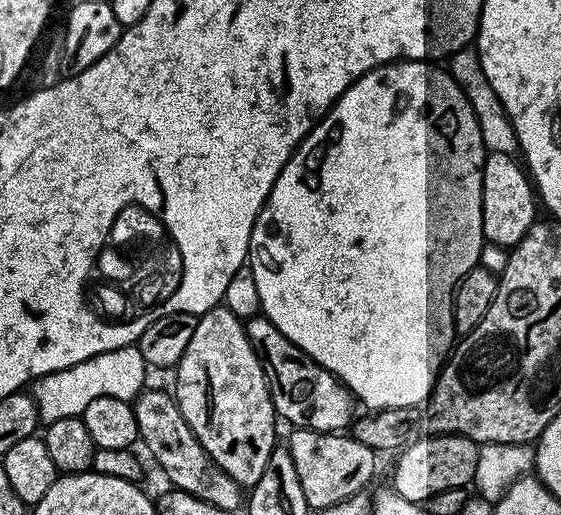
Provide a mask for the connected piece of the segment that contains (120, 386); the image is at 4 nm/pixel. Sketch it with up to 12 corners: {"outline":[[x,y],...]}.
{"outline":[[139,346],[95,355],[31,384],[41,424],[98,397],[135,400],[150,367]]}

